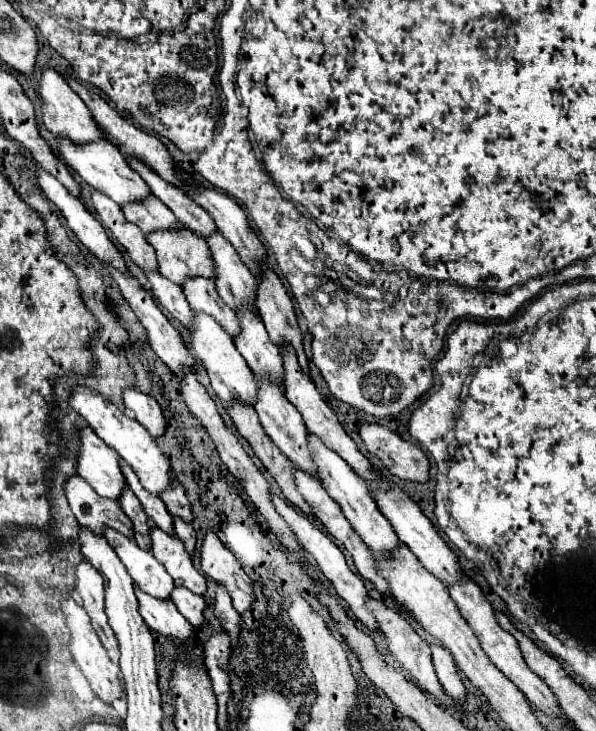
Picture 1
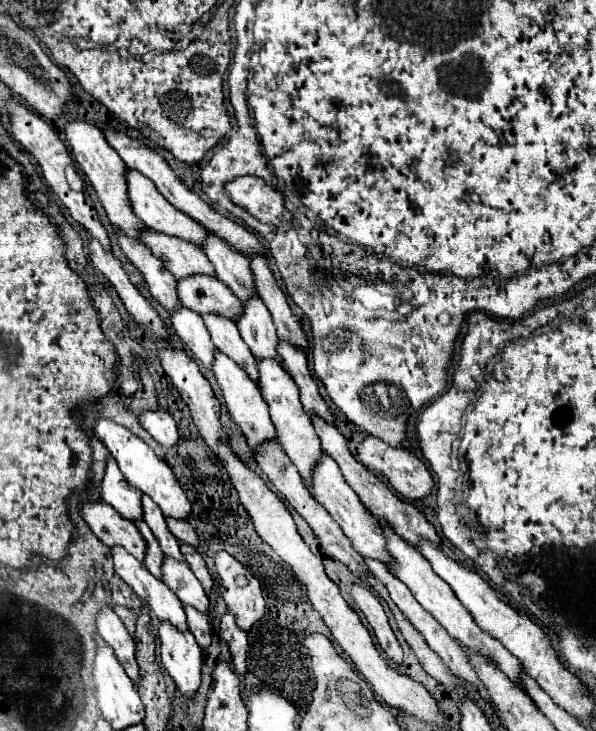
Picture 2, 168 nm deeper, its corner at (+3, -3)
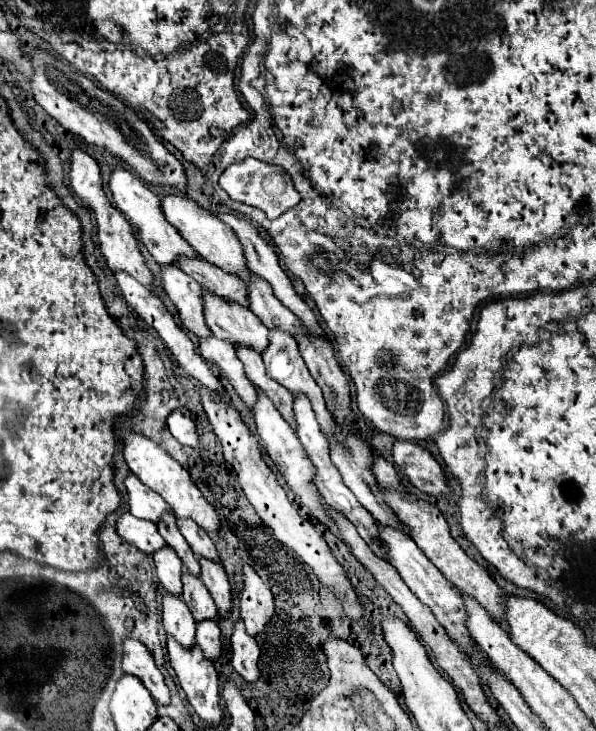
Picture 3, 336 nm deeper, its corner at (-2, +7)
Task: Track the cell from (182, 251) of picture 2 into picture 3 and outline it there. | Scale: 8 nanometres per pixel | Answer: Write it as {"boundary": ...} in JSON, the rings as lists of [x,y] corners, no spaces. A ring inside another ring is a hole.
{"boundary":[[[179,258],[177,268],[195,278],[203,288],[213,290],[215,294],[227,300],[237,300],[239,304],[247,306],[245,282],[235,278],[233,274],[219,270],[219,266],[211,266],[211,262],[207,262],[205,258]]]}

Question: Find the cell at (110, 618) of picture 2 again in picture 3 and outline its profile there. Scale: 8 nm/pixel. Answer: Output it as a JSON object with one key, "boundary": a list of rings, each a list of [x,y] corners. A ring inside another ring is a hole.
{"boundary":[[[131,636],[123,640],[123,670],[141,678],[141,682],[159,704],[169,704],[169,688],[165,686],[163,674],[155,666],[151,652]]]}

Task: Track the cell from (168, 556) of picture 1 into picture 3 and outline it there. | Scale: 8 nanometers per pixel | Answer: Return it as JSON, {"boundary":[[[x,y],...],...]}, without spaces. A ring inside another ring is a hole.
{"boundary":[[[187,570],[183,572],[183,592],[181,592],[181,598],[187,602],[191,614],[193,614],[193,618],[197,622],[217,616],[215,602],[211,598],[209,590],[203,586],[201,578],[189,574]]]}

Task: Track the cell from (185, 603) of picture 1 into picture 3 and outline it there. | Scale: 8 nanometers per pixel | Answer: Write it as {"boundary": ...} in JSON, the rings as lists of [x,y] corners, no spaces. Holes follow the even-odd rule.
{"boundary":[[[207,620],[207,622],[197,624],[197,644],[209,660],[215,660],[221,654],[219,636],[221,636],[221,630],[215,620]]]}

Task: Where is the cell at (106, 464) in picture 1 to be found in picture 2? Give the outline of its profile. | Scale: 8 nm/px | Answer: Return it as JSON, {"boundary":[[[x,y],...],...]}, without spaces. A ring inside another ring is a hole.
{"boundary":[[[114,458],[108,460],[100,492],[102,500],[122,514],[122,518],[132,522],[142,520],[142,492],[126,484],[126,478],[118,470],[118,464],[114,464]]]}

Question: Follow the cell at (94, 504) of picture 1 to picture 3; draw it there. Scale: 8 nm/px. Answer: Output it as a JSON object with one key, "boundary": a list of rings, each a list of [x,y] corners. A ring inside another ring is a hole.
{"boundary":[[[125,512],[119,520],[117,520],[117,534],[131,546],[135,546],[137,550],[141,550],[143,554],[151,556],[155,550],[167,546],[167,542],[163,542],[163,538],[157,532],[157,524],[151,520],[141,520],[131,516],[129,512]]]}

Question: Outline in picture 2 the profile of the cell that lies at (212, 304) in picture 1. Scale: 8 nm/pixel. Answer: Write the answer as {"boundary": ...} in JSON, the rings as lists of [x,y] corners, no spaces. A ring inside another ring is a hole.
{"boundary":[[[202,316],[206,328],[212,334],[212,342],[216,344],[216,348],[226,354],[228,358],[232,358],[250,378],[252,382],[258,386],[258,366],[256,366],[256,358],[250,352],[250,348],[246,346],[246,342],[242,340],[242,336],[238,334],[238,328],[234,322],[230,320],[222,320],[222,316]]]}

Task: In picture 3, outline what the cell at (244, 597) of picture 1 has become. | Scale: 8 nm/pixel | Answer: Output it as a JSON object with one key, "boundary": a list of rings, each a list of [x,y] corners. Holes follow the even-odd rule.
{"boundary":[[[243,566],[243,592],[241,592],[241,618],[247,634],[257,636],[275,612],[273,594],[261,576],[251,568]]]}

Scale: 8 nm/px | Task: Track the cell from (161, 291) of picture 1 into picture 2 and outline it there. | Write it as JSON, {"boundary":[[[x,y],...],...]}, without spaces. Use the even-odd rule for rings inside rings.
{"boundary":[[[180,308],[178,312],[172,314],[172,326],[178,334],[178,338],[192,350],[194,358],[200,360],[208,370],[212,370],[214,364],[214,352],[216,346],[212,344],[210,332],[204,326],[202,316],[198,316],[196,312],[190,312],[188,308]]]}

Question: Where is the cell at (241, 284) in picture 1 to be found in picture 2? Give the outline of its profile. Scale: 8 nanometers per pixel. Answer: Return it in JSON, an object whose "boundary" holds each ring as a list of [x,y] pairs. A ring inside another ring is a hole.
{"boundary":[[[256,296],[248,304],[244,304],[242,320],[238,320],[238,330],[242,334],[242,340],[250,346],[252,354],[258,360],[276,360],[282,366],[282,358],[278,356],[278,336],[274,322],[270,320],[268,308],[262,304],[262,300]]]}

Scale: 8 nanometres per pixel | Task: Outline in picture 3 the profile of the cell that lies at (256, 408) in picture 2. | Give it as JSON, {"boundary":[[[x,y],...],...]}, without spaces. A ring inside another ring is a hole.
{"boundary":[[[255,386],[255,390],[257,390],[257,402],[255,402],[255,406],[253,406],[251,412],[253,412],[253,420],[255,420],[255,428],[257,428],[257,436],[259,436],[261,444],[265,446],[269,458],[275,462],[277,470],[283,474],[283,478],[285,478],[285,482],[289,484],[289,488],[291,488],[291,490],[301,498],[301,502],[311,510],[311,514],[315,516],[315,520],[319,520],[319,522],[327,524],[331,530],[335,530],[335,526],[327,520],[327,516],[325,516],[325,512],[323,512],[323,508],[321,508],[321,496],[319,496],[319,492],[317,492],[317,488],[315,488],[315,484],[313,484],[315,468],[313,468],[313,464],[309,462],[303,446],[299,444],[299,438],[295,436],[295,432],[293,432],[293,428],[289,426],[289,422],[279,414],[279,410],[275,410],[273,402],[271,402],[269,398],[265,398],[263,390],[259,390],[257,386]]]}

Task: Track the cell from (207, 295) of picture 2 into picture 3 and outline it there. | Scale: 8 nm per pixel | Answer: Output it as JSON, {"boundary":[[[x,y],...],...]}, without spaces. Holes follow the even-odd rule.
{"boundary":[[[203,290],[203,306],[205,322],[217,338],[251,346],[257,352],[267,348],[269,328],[263,326],[261,318],[255,316],[247,306],[223,302],[223,298],[215,298],[215,294],[207,294],[207,290]]]}

